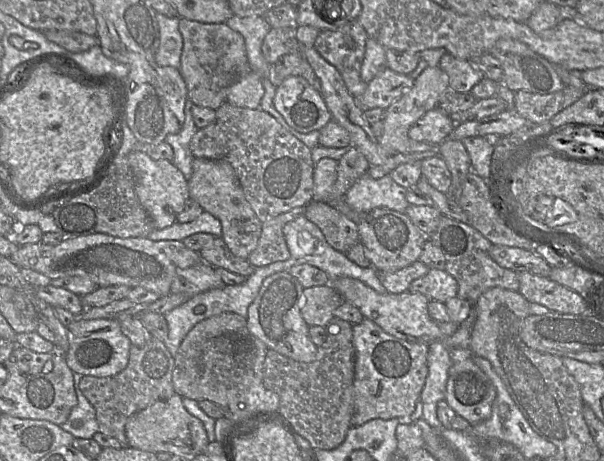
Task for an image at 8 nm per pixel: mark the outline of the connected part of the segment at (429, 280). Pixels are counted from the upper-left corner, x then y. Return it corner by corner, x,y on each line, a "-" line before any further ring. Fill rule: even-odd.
430,269
425,276
414,280
408,291
421,293
429,300
445,303
457,296
458,283
445,270

